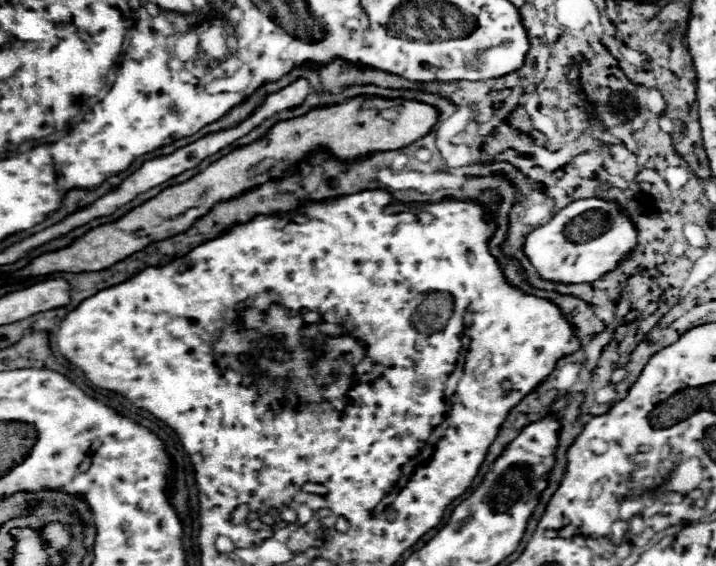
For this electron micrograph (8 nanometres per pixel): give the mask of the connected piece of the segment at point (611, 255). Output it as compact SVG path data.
M603 198L575 200L559 210L545 226L535 228L525 238L525 254L547 280L555 282L595 282L613 272L637 248L637 228L631 218L619 210L617 202Z

